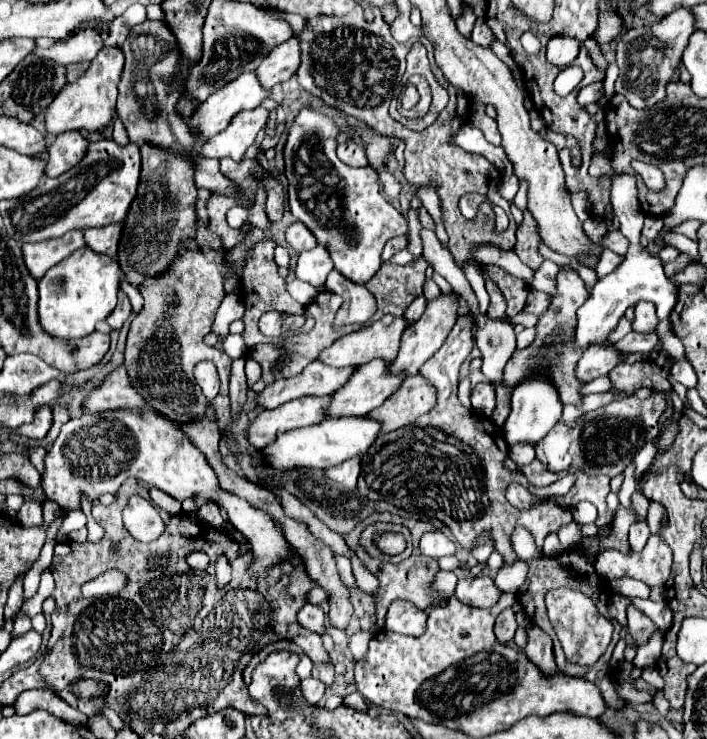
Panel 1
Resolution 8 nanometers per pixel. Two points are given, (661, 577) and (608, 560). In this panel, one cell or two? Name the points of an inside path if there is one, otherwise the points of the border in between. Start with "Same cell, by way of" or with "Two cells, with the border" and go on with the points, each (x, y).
Same cell, by way of (635, 567)

